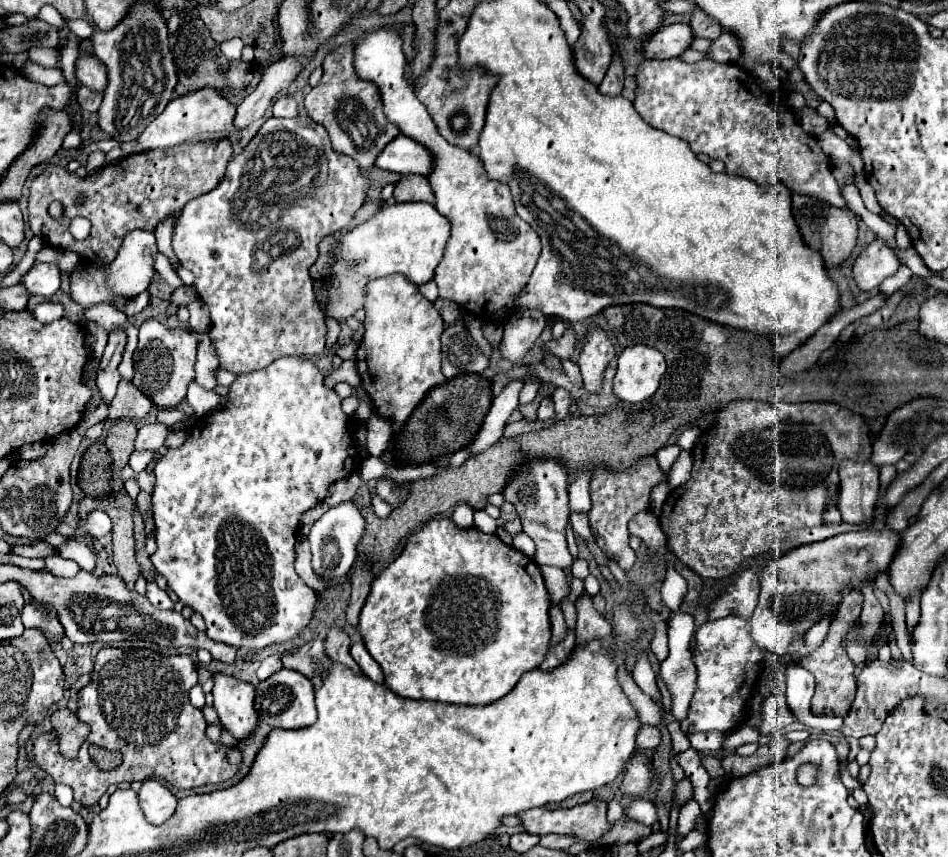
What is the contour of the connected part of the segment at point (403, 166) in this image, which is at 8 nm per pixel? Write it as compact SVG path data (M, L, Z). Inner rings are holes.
M407 136L393 138L377 156L377 168L397 172L397 174L429 174L429 156L415 140Z

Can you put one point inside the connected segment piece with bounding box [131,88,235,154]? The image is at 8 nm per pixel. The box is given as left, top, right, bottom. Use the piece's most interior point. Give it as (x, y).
(185, 117)

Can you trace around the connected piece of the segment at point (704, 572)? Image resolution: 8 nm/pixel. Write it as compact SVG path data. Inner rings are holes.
M741 400L741 402L733 402L729 406L723 408L723 412L719 412L717 418L717 426L709 432L705 432L697 444L693 446L693 472L691 472L691 484L683 484L681 488L675 488L669 492L659 522L661 528L667 536L667 550L673 552L683 564L687 564L691 570L695 570L699 576L703 578L729 578L731 574L741 572L745 566L749 566L749 562L769 554L775 550L775 542L785 540L787 532L791 530L801 530L801 528L813 528L821 524L821 514L825 510L823 504L827 504L833 496L837 496L839 490L839 468L843 460L853 460L853 462L865 462L869 460L869 452L871 452L871 438L869 438L869 430L863 422L863 418L859 414L853 414L851 410L841 408L835 402L799 402L799 404L765 404L765 402L753 402L753 400Z

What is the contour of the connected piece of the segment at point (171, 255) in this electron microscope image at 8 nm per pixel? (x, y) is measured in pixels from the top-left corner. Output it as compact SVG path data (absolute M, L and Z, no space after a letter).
M167 216L155 230L155 236L157 236L157 248L161 254L165 254L171 264L177 264L177 256L171 248L171 232L173 232L173 224L175 224L175 216Z

